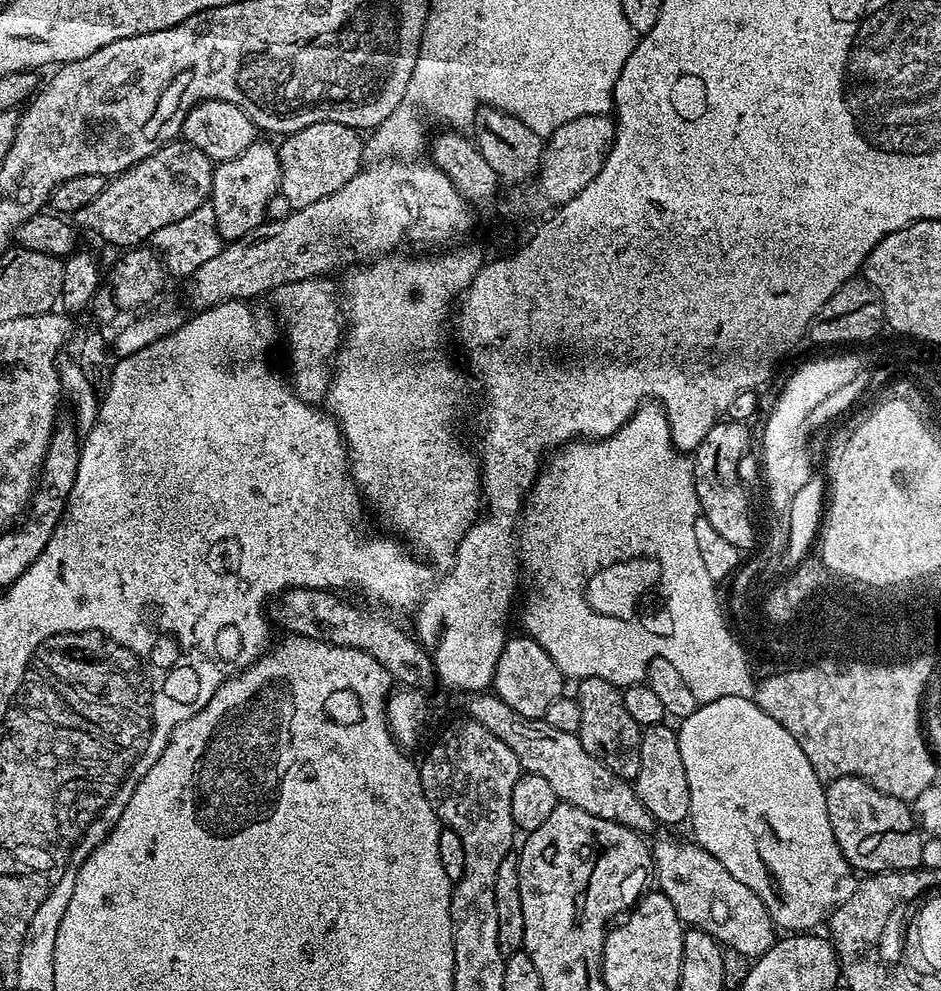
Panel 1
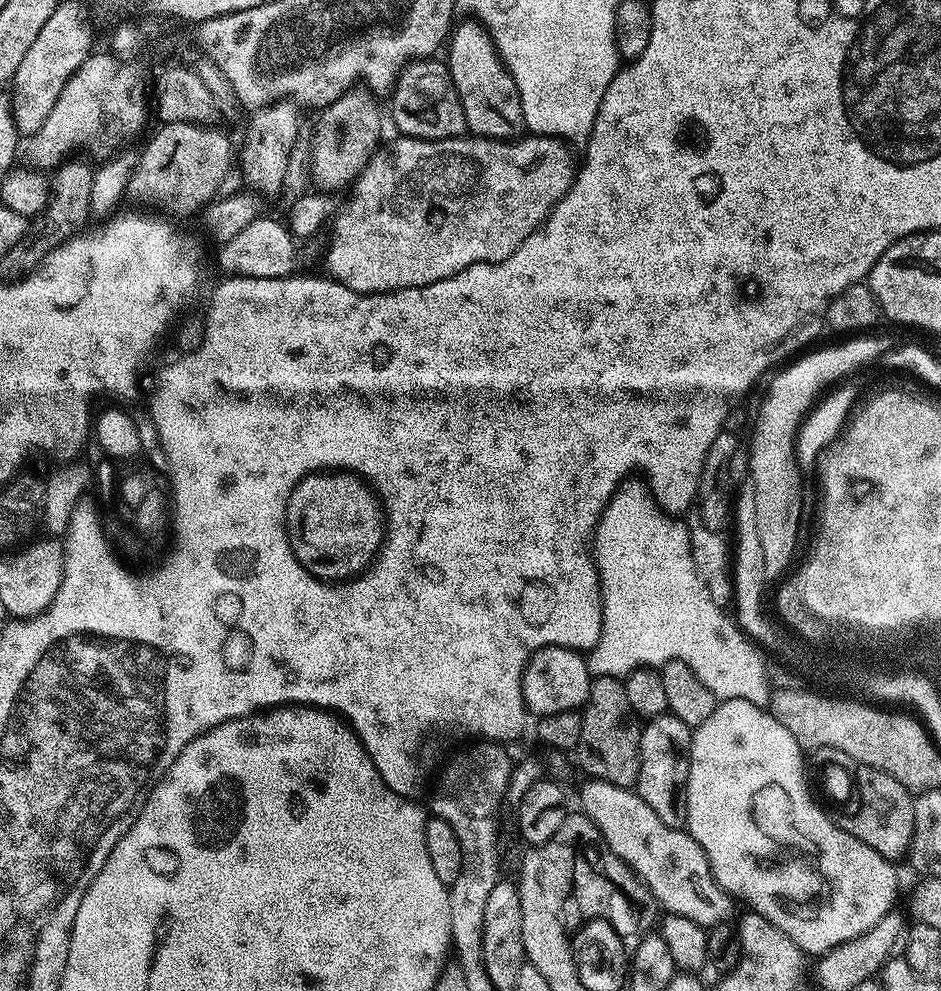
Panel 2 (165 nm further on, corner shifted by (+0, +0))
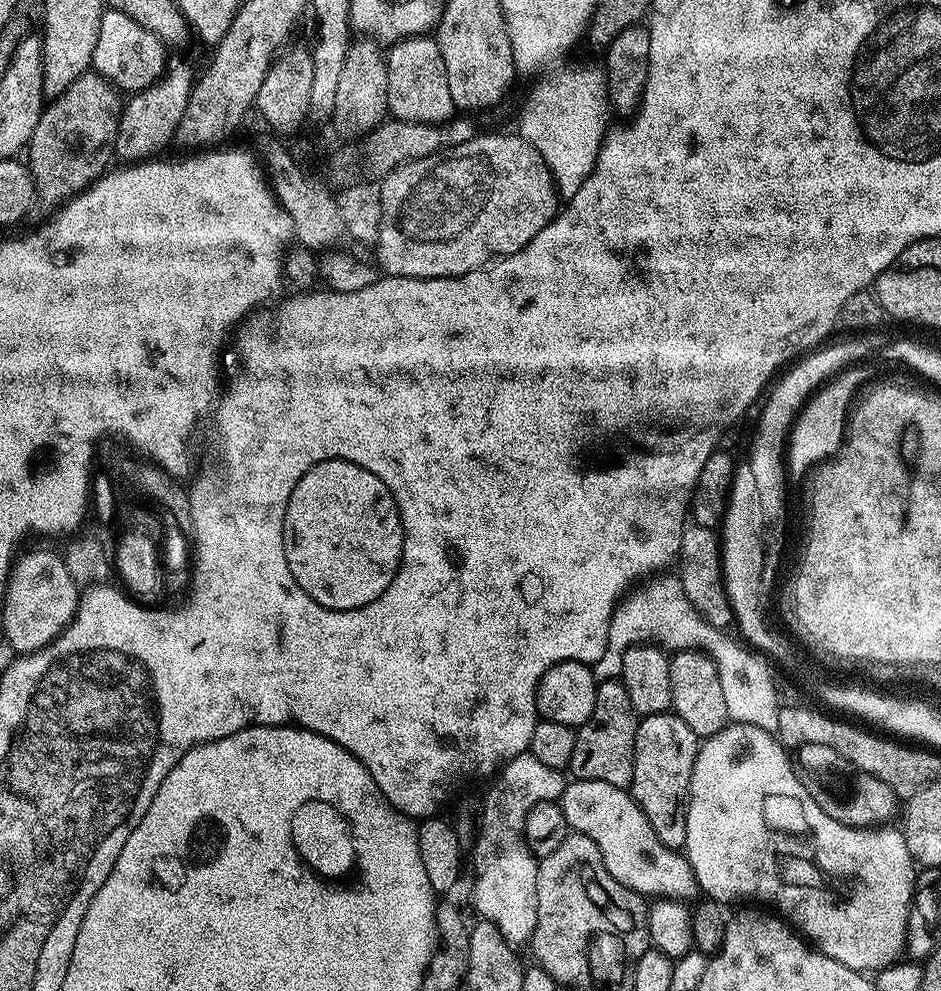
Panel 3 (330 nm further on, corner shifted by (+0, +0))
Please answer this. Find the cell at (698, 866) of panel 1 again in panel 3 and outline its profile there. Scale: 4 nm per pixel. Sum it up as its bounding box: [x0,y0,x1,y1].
[558,780,698,902]

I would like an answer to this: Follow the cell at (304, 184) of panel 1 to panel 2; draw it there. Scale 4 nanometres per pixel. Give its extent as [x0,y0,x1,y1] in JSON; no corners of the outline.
[310,90,381,193]

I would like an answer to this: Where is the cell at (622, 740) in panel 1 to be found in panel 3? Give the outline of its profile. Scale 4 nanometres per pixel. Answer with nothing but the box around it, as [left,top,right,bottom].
[568,678,638,789]

